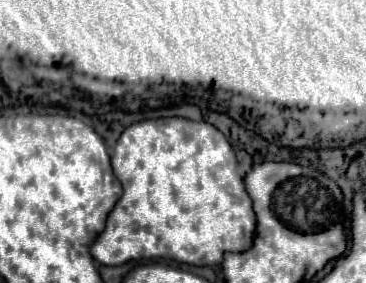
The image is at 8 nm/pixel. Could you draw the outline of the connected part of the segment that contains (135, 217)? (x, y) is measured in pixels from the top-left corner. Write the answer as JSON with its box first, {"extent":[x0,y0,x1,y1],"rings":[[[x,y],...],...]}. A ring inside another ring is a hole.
{"extent":[92,117,256,267],"rings":[[[182,117],[130,125],[116,143],[112,167],[124,187],[124,195],[108,215],[106,229],[96,239],[96,245],[92,245],[92,257],[98,263],[124,265],[128,261],[170,259],[196,267],[212,267],[222,263],[224,253],[244,253],[252,247],[256,235],[252,199],[236,171],[238,161],[230,143],[214,125]]]}

